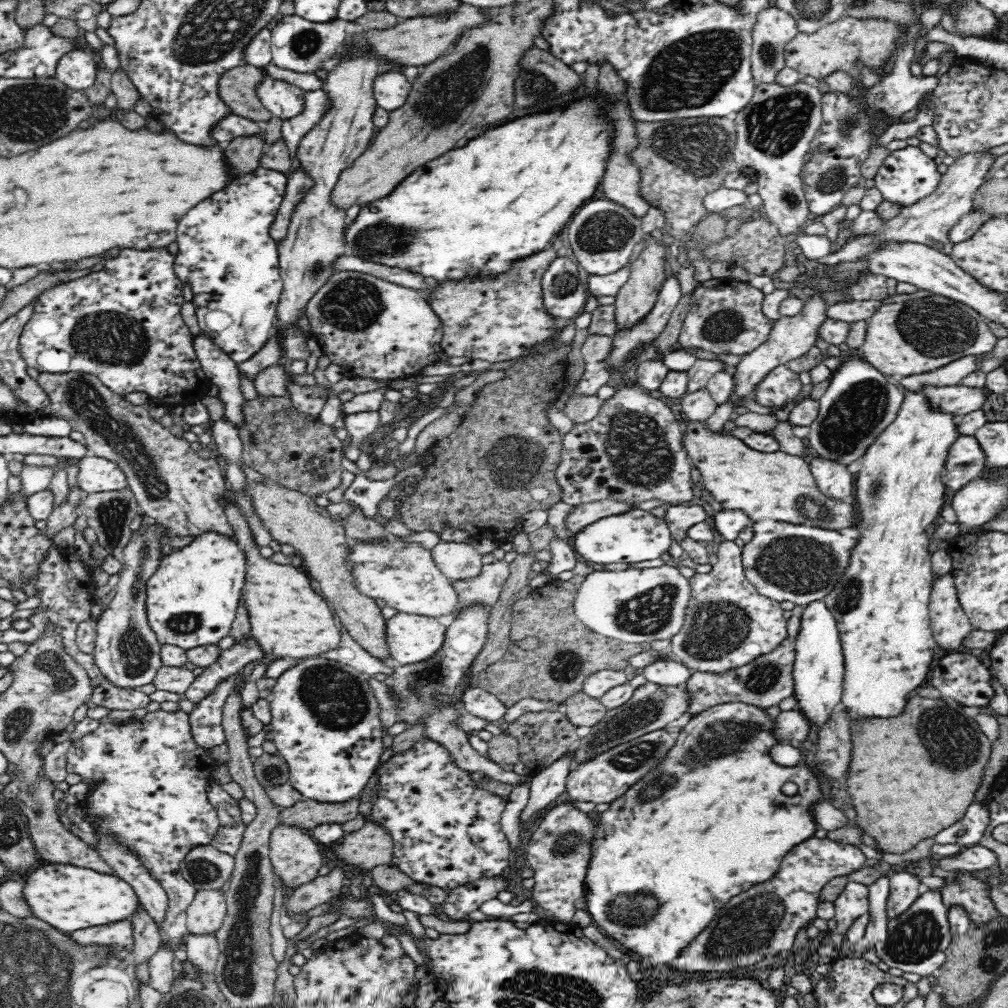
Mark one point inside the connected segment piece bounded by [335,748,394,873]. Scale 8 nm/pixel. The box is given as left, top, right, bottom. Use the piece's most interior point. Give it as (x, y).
(372, 844)

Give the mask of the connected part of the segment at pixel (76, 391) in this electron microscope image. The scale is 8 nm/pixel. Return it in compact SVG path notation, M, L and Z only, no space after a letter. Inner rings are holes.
M74 371L56 374L40 373L36 381L44 393L48 395L48 399L50 399L51 415L56 418L66 420L71 425L72 431L83 433L85 437L83 443L91 454L116 464L116 466L122 470L122 473L124 473L127 479L127 486L130 487L130 490L134 493L134 496L138 501L140 512L142 512L144 516L152 521L158 521L169 533L173 535L194 537L198 536L198 534L202 534L202 532L206 532L206 530L214 530L215 532L220 532L225 536L230 536L233 540L236 538L234 537L232 527L228 524L228 519L225 513L224 500L226 500L230 495L228 483L223 479L218 462L216 462L214 457L208 460L206 460L206 458L200 458L198 453L190 448L190 443L187 442L186 439L181 440L172 436L172 433L170 433L168 429L162 428L158 421L153 421L152 418L149 417L149 410L147 406L134 406L126 402L123 397L120 397L120 395L112 393L112 391L107 386L104 386L104 384L100 382L100 379L96 378L93 374Z

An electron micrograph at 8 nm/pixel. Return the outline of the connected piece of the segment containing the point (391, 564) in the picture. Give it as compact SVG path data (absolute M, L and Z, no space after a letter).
M388 533L382 540L351 540L345 558L353 587L372 600L382 600L397 612L427 617L458 614L457 598L449 578L436 566L432 552L420 542L407 542Z

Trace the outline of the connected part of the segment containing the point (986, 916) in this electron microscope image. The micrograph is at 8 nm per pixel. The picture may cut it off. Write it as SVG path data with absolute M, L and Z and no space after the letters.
M960 873L954 879L948 879L949 886L941 890L944 905L962 906L975 924L986 924L992 918L1000 916L990 901L990 889L984 880L983 874L964 876Z

